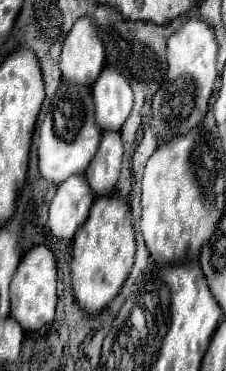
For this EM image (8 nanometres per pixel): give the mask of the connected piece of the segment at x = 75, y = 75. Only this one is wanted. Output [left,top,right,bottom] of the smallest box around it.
[61,17,105,87]

